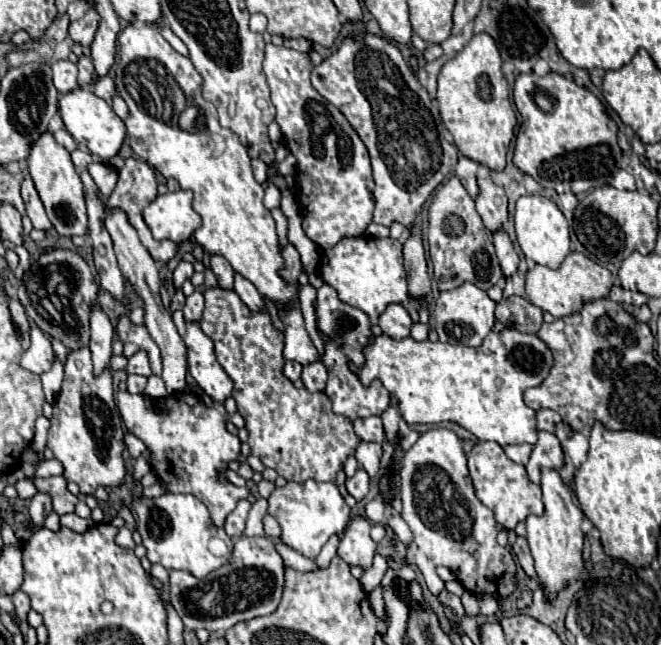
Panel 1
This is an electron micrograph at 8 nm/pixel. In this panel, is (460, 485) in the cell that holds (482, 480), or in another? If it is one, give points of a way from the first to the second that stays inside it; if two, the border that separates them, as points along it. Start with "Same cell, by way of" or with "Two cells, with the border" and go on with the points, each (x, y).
Two cells, with the border (467, 454), (470, 480), (472, 480), (475, 493), (481, 500), (481, 503), (493, 511), (497, 523)

